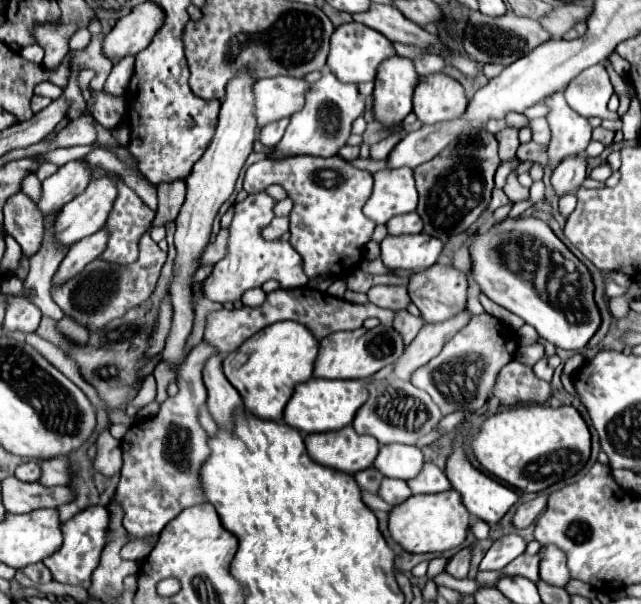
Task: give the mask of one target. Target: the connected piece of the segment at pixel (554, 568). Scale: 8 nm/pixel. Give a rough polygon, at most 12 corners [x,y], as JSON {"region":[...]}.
{"region":[[544,545],[540,577],[564,587],[570,579],[566,555]]}

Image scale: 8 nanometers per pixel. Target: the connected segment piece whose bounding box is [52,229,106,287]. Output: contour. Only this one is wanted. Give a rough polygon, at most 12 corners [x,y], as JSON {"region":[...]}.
{"region":[[106,231],[70,247],[52,279],[60,287],[80,275],[106,247]]}

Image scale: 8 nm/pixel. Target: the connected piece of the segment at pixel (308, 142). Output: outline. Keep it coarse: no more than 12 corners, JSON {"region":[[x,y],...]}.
{"region":[[330,71],[270,157],[334,157],[364,111],[358,85]]}

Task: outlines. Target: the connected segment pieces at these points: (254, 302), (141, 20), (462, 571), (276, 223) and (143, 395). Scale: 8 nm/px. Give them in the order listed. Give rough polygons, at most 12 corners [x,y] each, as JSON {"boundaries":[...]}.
{"boundaries":[[[248,289],[242,295],[246,307],[260,307],[266,293],[262,289]],[[146,1],[116,23],[102,51],[118,63],[146,49],[162,9]],[[470,551],[456,553],[446,571],[456,579],[468,577]],[[275,217],[262,230],[271,241],[289,231],[289,217]],[[152,375],[144,379],[132,405],[144,407],[156,397],[156,381]]]}

